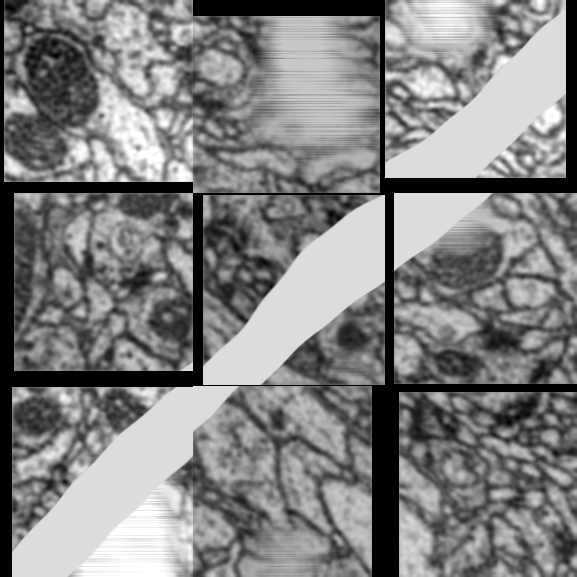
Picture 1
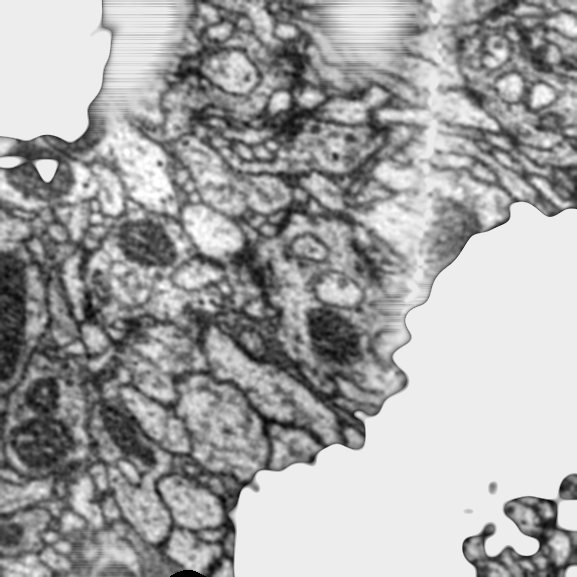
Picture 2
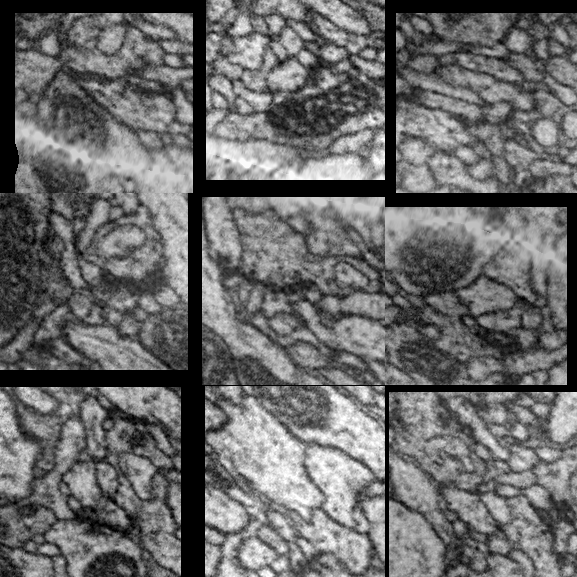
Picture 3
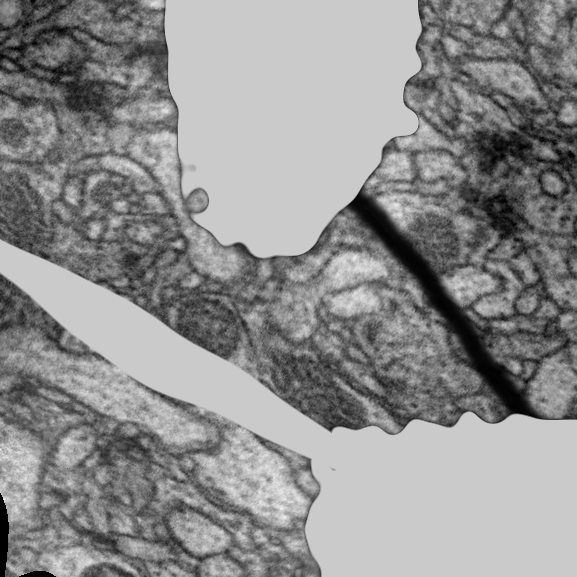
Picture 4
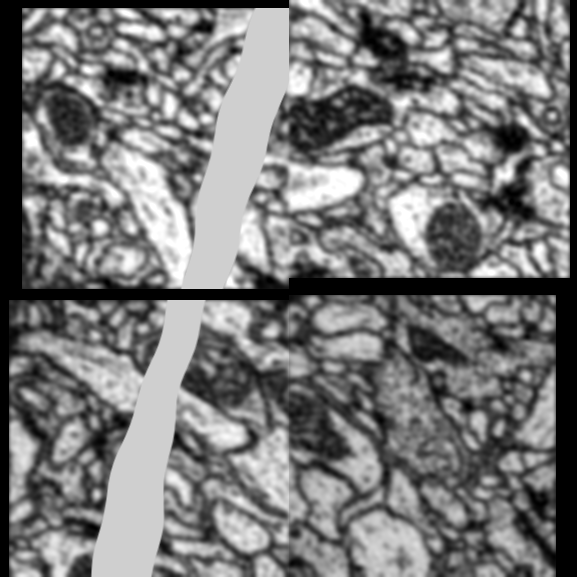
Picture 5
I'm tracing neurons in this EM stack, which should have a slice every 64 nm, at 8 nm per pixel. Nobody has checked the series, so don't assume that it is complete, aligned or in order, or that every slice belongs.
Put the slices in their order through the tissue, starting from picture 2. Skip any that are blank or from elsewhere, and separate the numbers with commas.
2, 1, 3, 5, 4

